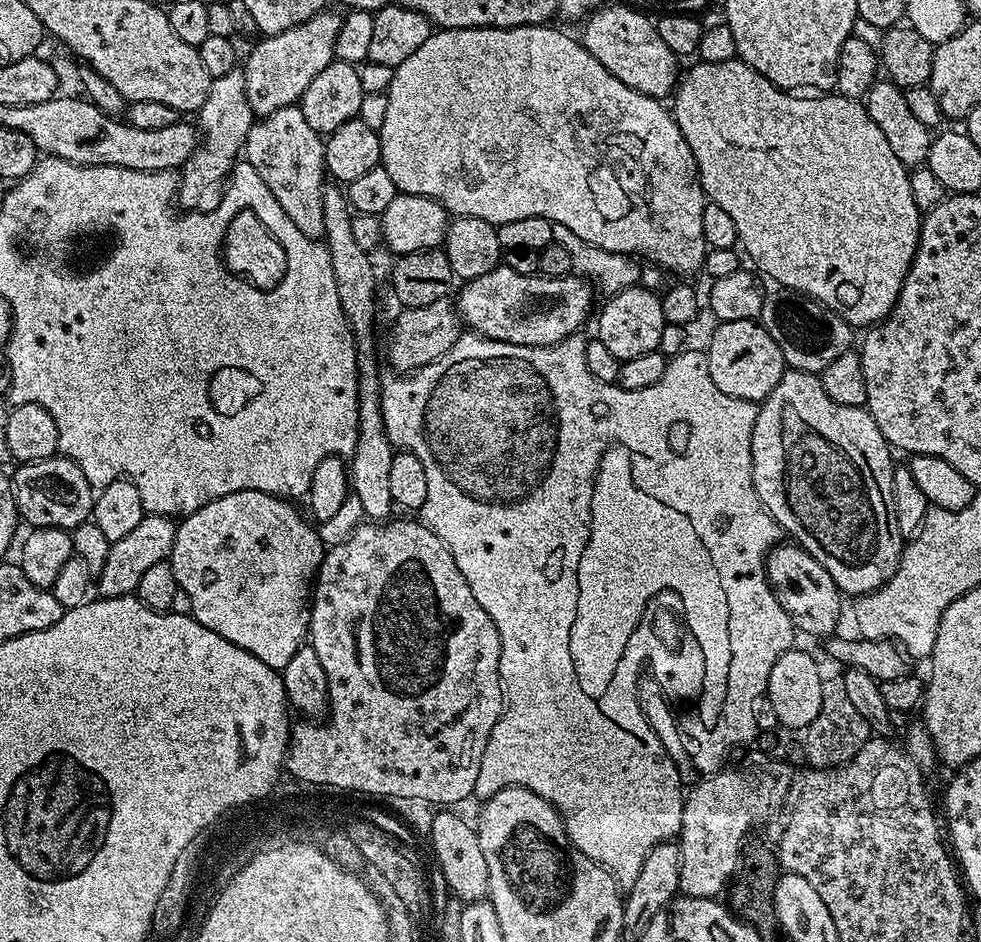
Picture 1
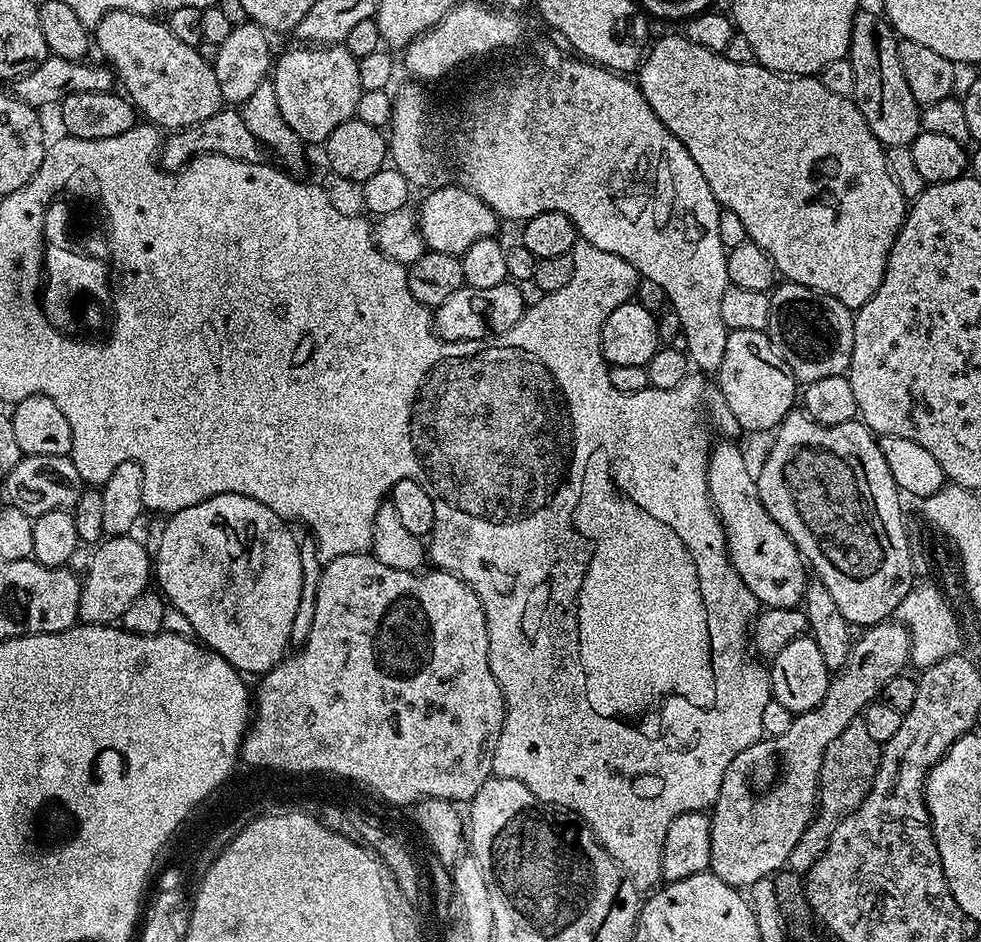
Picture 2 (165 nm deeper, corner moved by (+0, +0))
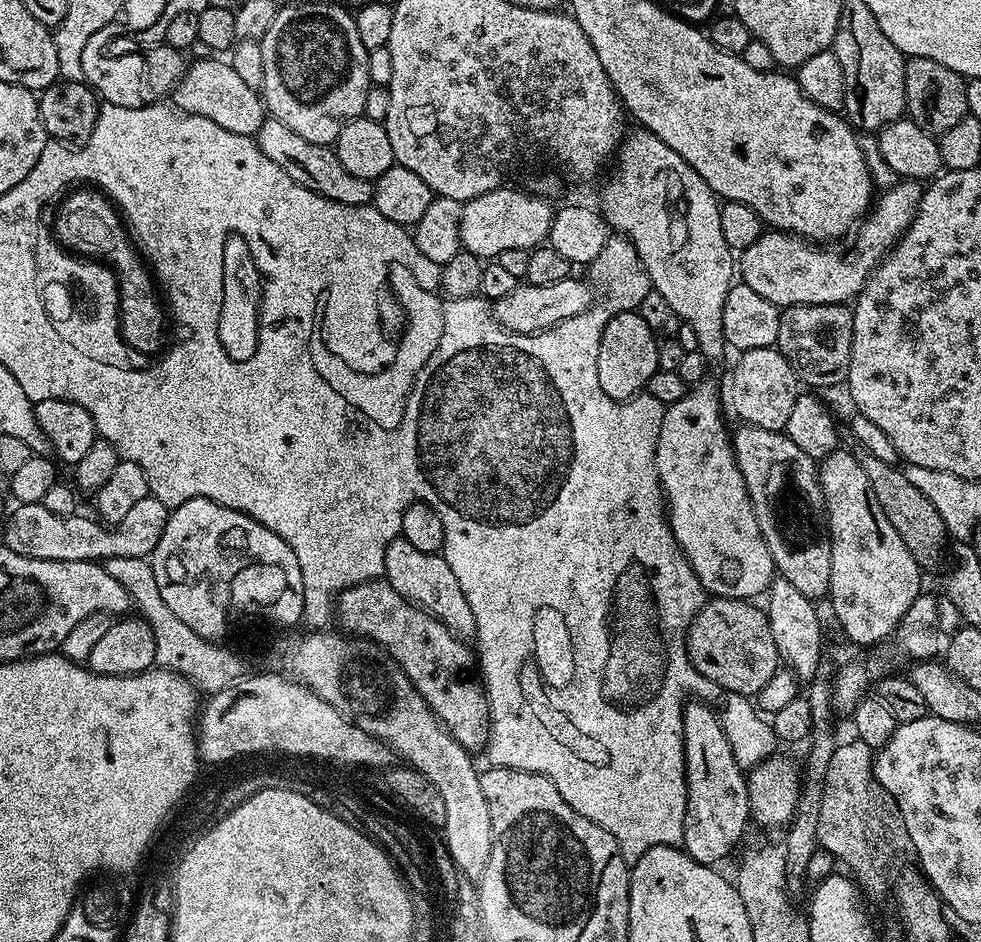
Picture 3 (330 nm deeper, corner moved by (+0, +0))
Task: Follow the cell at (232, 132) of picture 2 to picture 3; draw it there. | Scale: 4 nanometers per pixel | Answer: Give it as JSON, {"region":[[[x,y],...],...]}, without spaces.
{"region":[[[271,118],[264,119],[254,139],[262,154],[266,154],[266,158],[270,158],[270,162],[274,162],[280,169],[286,170],[286,174],[290,174],[290,178],[294,178],[298,186],[306,186],[306,190],[316,192],[334,202],[342,202],[346,206],[371,205],[373,181],[350,174],[350,170],[346,170],[346,166],[338,162],[335,147],[306,142],[306,138],[302,138],[302,134],[294,134],[294,130],[286,126],[286,122]]]}

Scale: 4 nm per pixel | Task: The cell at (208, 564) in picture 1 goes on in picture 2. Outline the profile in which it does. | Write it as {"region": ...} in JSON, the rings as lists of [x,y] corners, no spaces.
{"region":[[[233,492],[210,496],[194,506],[186,506],[171,513],[167,520],[156,552],[154,548],[154,580],[160,583],[158,588],[165,601],[182,610],[199,643],[226,658],[237,672],[269,672],[289,651],[294,614],[302,595],[298,536],[288,529],[291,527],[284,517],[274,514],[274,510],[254,498]]]}

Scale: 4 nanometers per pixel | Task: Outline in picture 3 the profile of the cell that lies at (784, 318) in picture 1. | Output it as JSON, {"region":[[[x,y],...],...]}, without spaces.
{"region":[[[795,304],[780,313],[775,347],[790,362],[797,377],[812,387],[809,389],[820,390],[816,388],[847,381],[853,342],[852,308],[848,304]]]}

